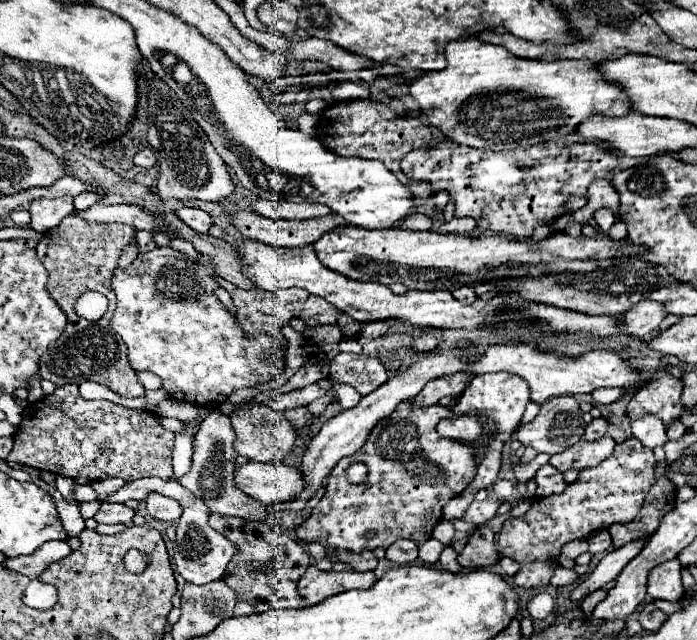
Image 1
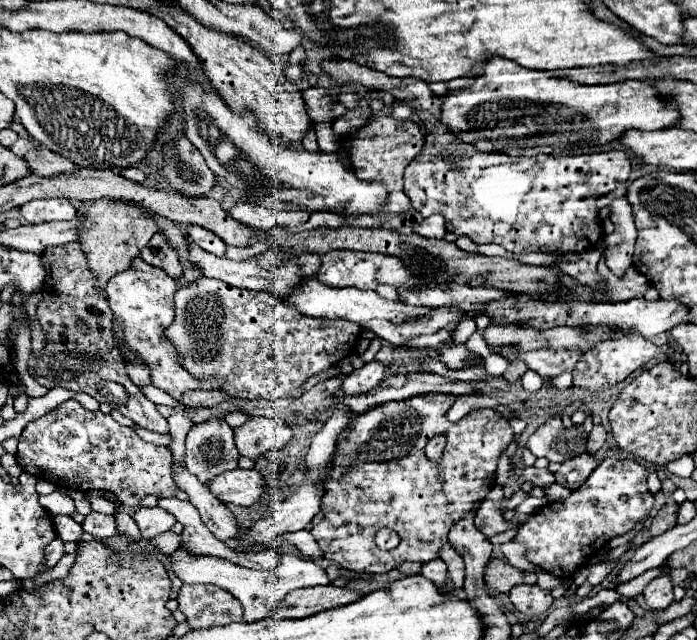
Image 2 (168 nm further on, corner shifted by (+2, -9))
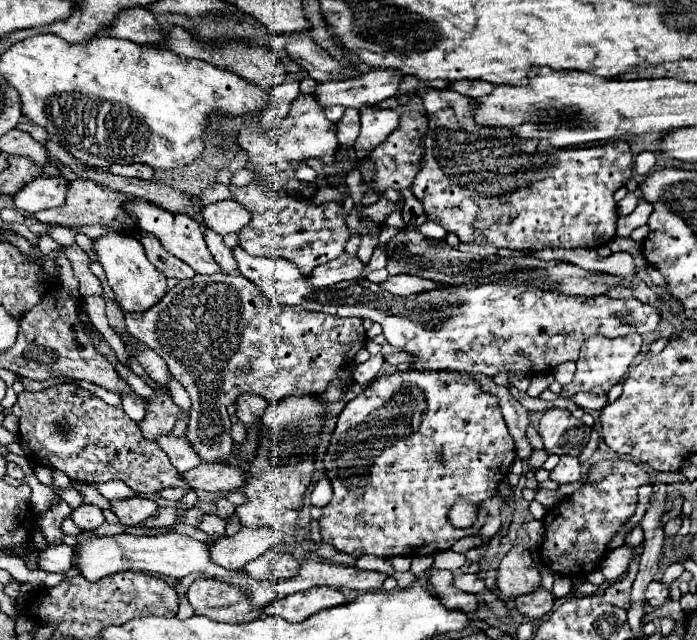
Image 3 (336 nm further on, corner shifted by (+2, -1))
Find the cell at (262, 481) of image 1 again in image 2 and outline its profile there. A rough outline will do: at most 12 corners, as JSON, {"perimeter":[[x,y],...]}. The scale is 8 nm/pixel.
{"perimeter":[[234,469],[210,491],[240,507],[258,503],[268,487],[260,471]]}

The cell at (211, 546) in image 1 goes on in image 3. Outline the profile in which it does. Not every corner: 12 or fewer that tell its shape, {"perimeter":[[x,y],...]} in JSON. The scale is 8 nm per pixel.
{"perimeter":[[286,553],[272,565],[275,580],[298,575],[300,563]]}

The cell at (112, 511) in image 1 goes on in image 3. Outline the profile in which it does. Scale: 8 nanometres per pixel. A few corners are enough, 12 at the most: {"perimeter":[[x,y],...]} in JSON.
{"perimeter":[[80,505],[70,519],[84,531],[96,529],[106,519],[102,509]]}

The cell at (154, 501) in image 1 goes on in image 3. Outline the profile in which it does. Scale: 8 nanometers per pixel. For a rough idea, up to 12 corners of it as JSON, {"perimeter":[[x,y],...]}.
{"perimeter":[[150,497],[110,501],[122,525],[138,525],[158,509]]}

